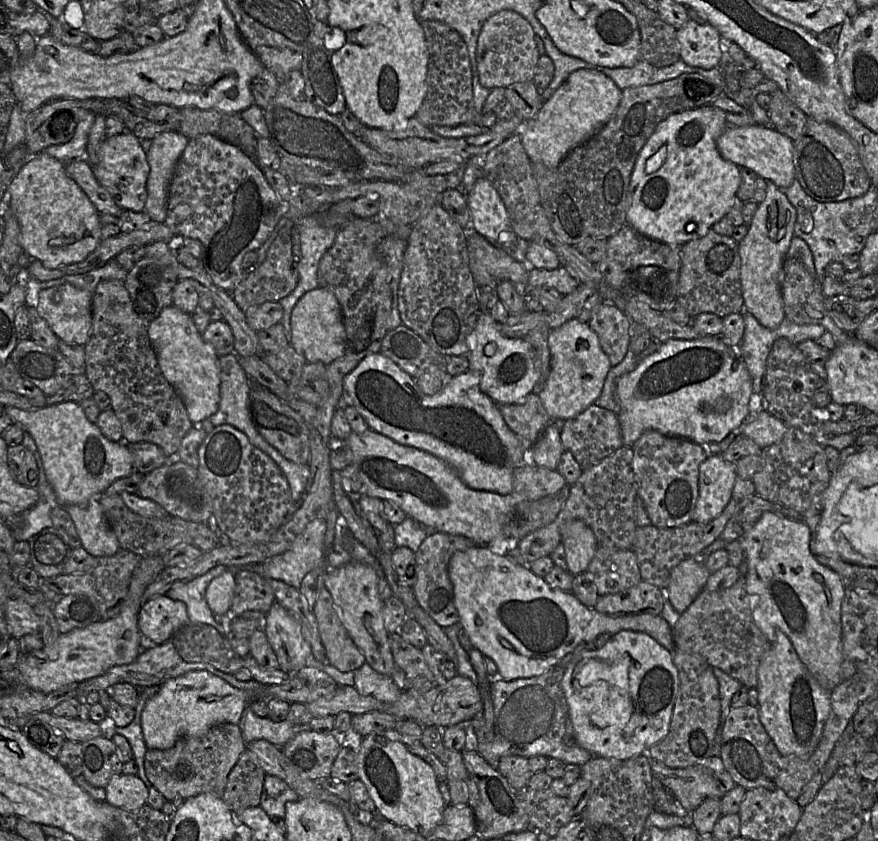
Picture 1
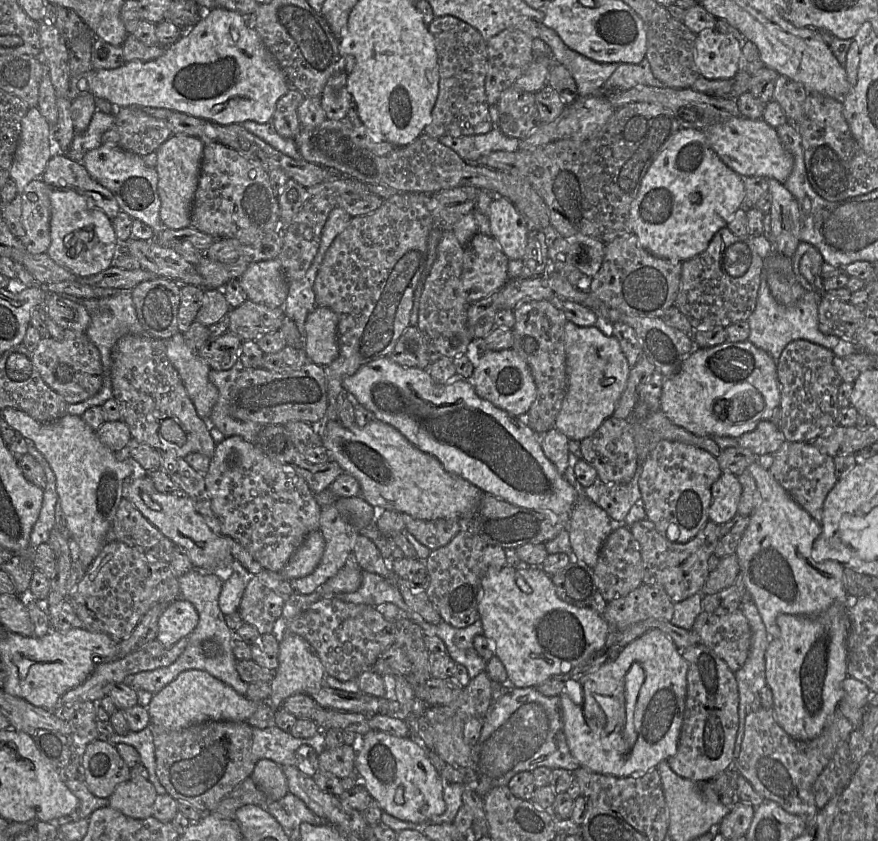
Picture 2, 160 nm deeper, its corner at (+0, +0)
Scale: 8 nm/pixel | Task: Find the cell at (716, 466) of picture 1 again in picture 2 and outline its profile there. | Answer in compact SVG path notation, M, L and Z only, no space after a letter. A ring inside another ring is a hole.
M722 473L711 487L709 520L723 525L734 518L738 514L741 495L742 486L738 477L733 474Z

